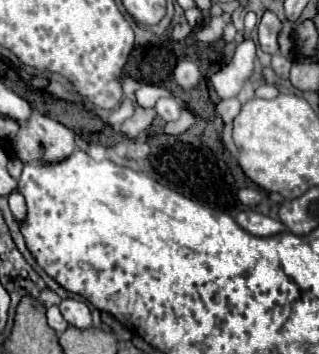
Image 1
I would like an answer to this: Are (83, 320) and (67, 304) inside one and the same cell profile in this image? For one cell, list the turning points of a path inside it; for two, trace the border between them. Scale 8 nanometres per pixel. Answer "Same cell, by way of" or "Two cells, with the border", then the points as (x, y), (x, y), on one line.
Same cell, by way of (73, 308)

